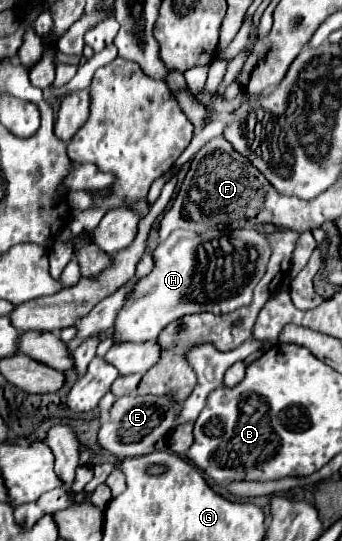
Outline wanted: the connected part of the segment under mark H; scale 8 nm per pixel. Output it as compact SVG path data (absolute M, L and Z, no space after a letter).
M251 227L243 229L215 229L207 233L193 233L193 231L173 231L167 241L159 243L153 251L153 271L147 277L141 277L137 285L133 285L133 293L125 297L125 305L115 317L113 325L113 343L121 341L155 341L161 329L175 321L177 317L189 315L189 313L215 313L223 315L229 311L235 311L237 307L243 307L251 301L253 287L265 273L265 265L269 261L271 249L267 243L265 233L255 231Z

